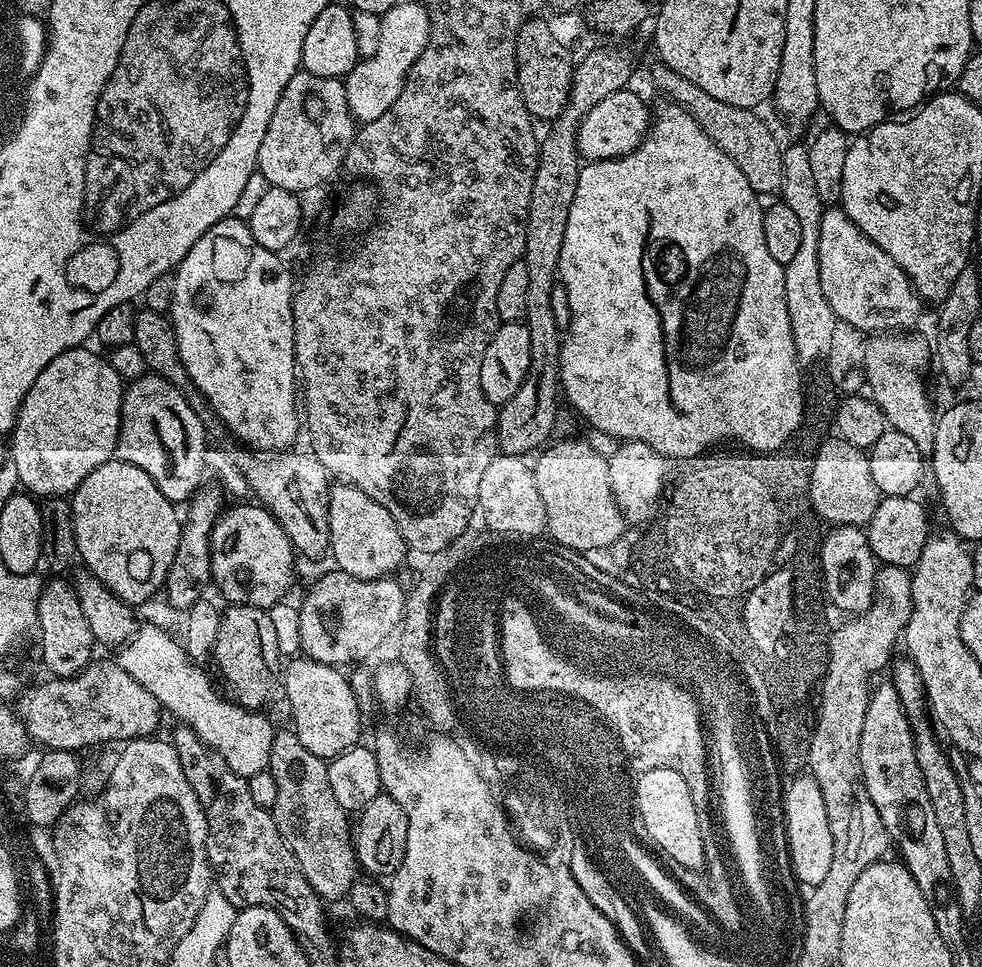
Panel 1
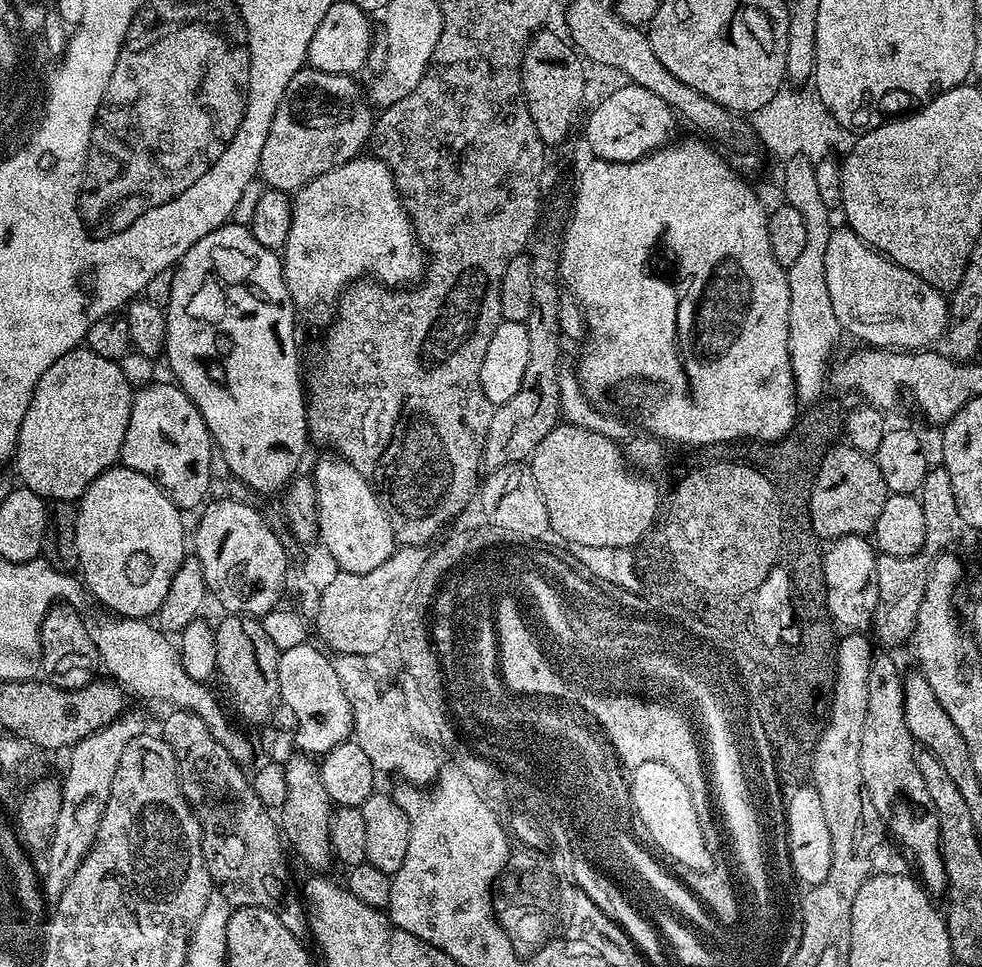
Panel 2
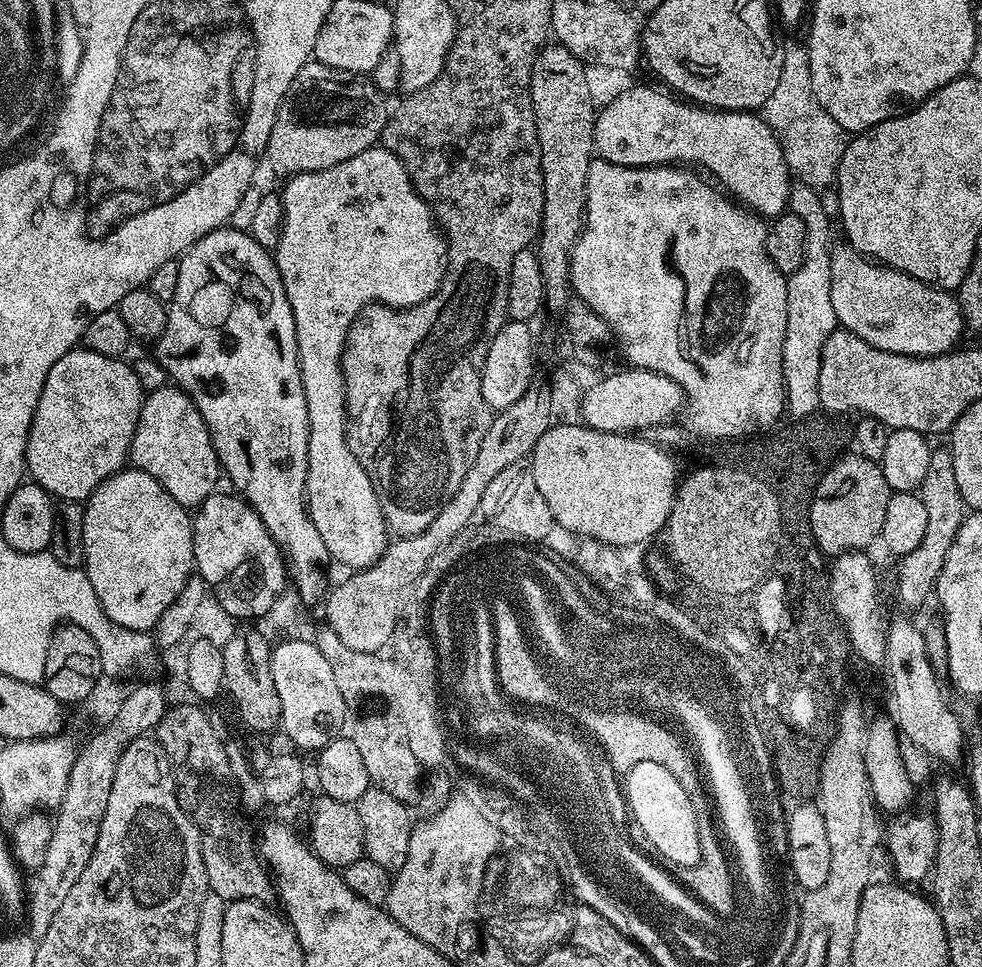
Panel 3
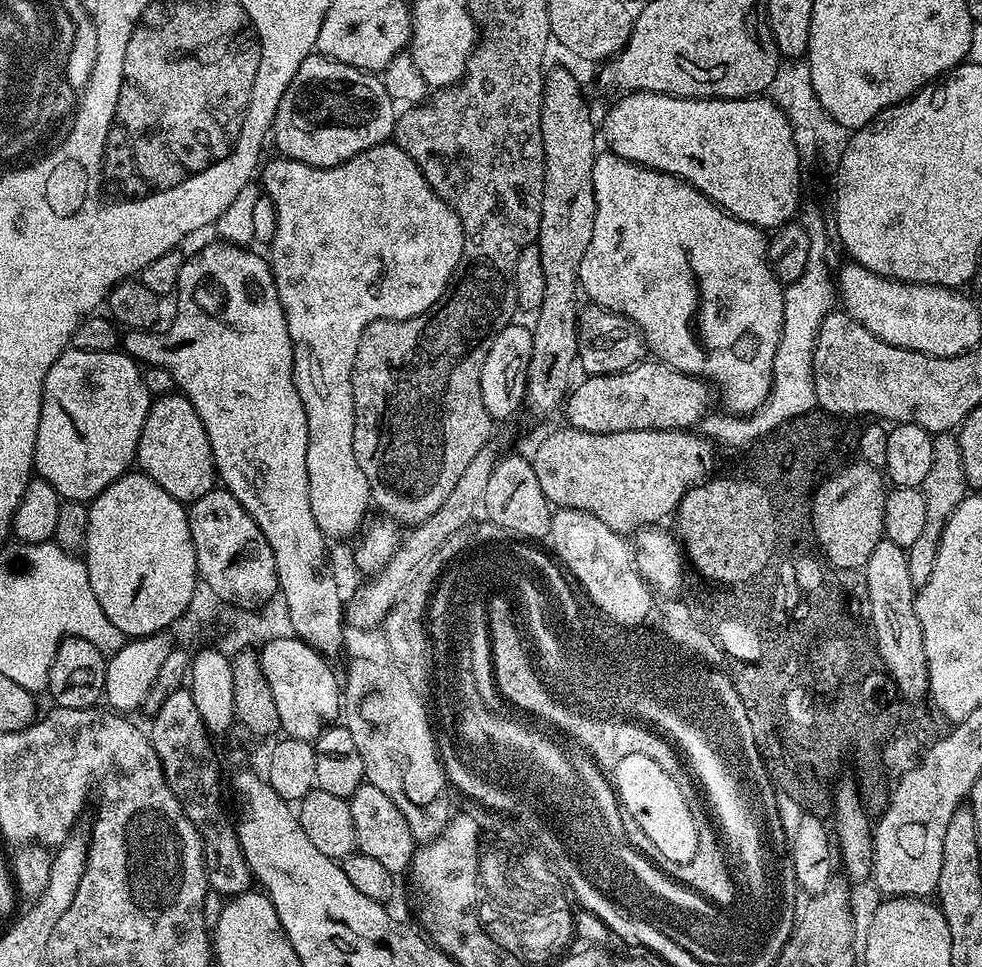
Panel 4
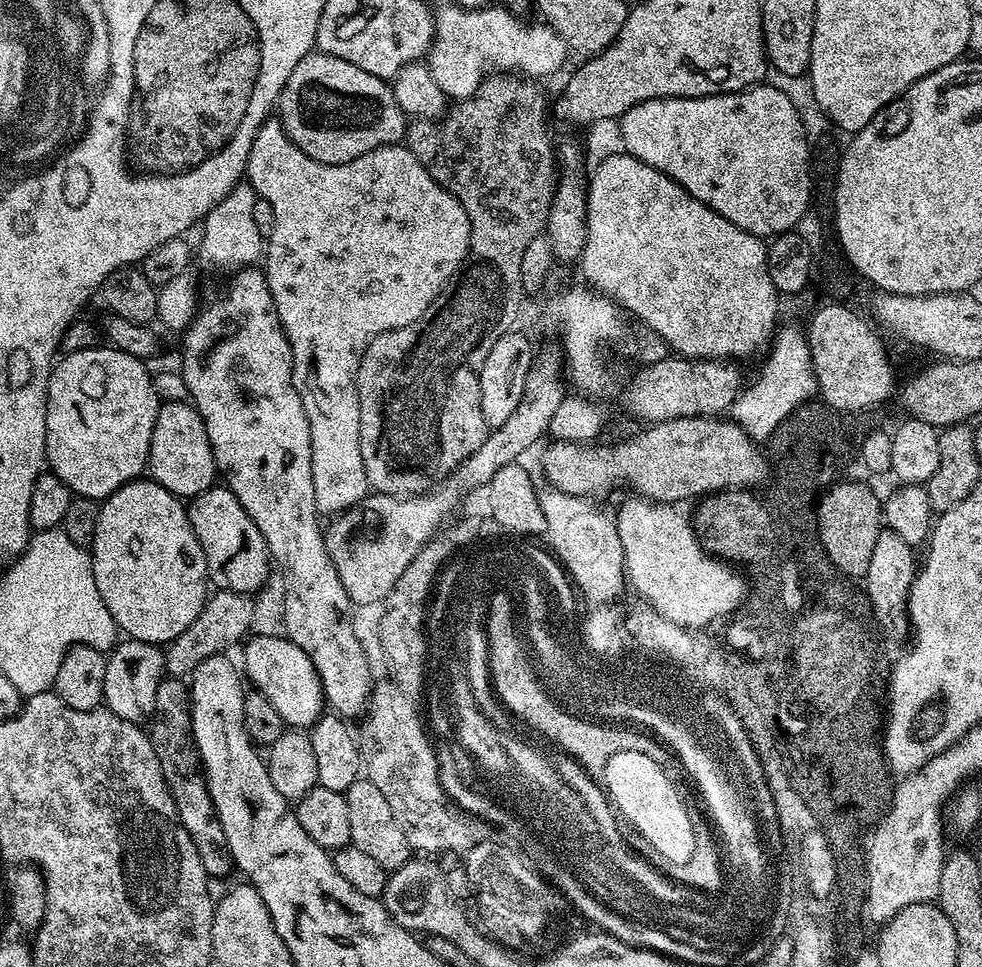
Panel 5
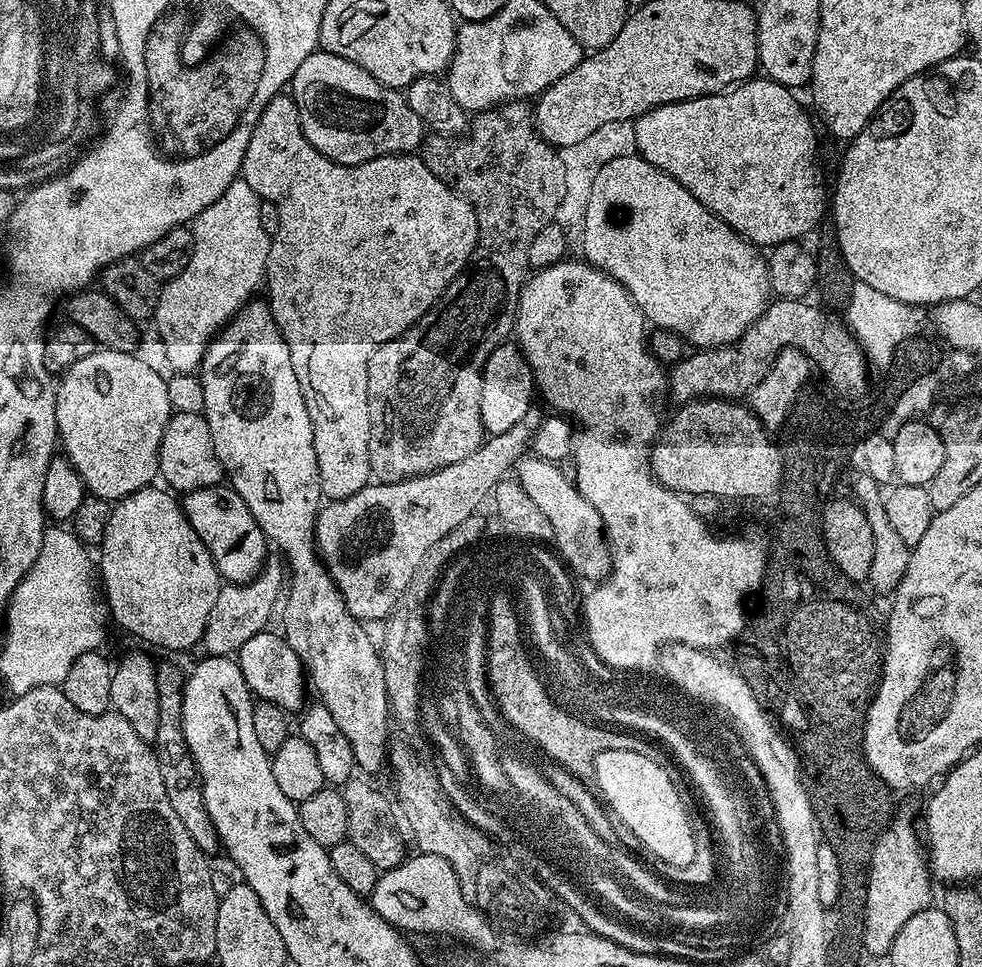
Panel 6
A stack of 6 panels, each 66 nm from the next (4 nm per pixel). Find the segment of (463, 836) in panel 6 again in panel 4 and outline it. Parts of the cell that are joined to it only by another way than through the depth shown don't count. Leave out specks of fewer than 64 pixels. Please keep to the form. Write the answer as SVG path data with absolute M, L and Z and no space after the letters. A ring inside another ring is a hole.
M355 658L348 664L348 684L342 688L342 724L350 730L350 738L358 745L358 754L362 754L364 779L376 784L406 818L410 834L420 842L433 840L454 815L452 796L448 792L448 776L444 773L444 764L440 761L440 752L436 749L436 736L432 733L429 710L421 708L419 700L409 687L406 674L389 671L388 665L367 663Z

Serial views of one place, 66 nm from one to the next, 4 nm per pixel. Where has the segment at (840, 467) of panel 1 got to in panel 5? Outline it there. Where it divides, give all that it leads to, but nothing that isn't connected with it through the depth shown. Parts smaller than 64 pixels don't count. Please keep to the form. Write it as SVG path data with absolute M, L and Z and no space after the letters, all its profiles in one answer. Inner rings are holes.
M856 480L837 482L819 497L816 509L816 532L830 562L845 578L862 578L870 570L870 554L882 527L882 500Z

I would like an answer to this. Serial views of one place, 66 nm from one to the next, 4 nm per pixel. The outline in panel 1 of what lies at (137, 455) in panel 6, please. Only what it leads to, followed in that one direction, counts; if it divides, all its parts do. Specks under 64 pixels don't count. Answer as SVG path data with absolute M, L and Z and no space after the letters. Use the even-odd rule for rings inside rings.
M88 346L67 348L42 370L42 374L38 374L38 378L34 378L34 386L30 386L10 433L11 467L18 474L20 484L28 487L25 489L33 497L71 497L86 474L115 457L125 387L125 381L120 379L118 370L114 370L111 359L104 357L103 360Z

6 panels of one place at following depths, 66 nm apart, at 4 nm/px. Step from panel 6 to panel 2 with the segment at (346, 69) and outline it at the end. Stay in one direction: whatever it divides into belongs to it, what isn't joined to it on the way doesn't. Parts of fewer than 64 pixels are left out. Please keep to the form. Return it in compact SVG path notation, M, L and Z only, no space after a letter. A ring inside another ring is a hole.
M307 66L290 78L260 155L258 176L267 187L295 194L306 182L365 151L372 134L374 108L354 81L352 76L326 74Z

